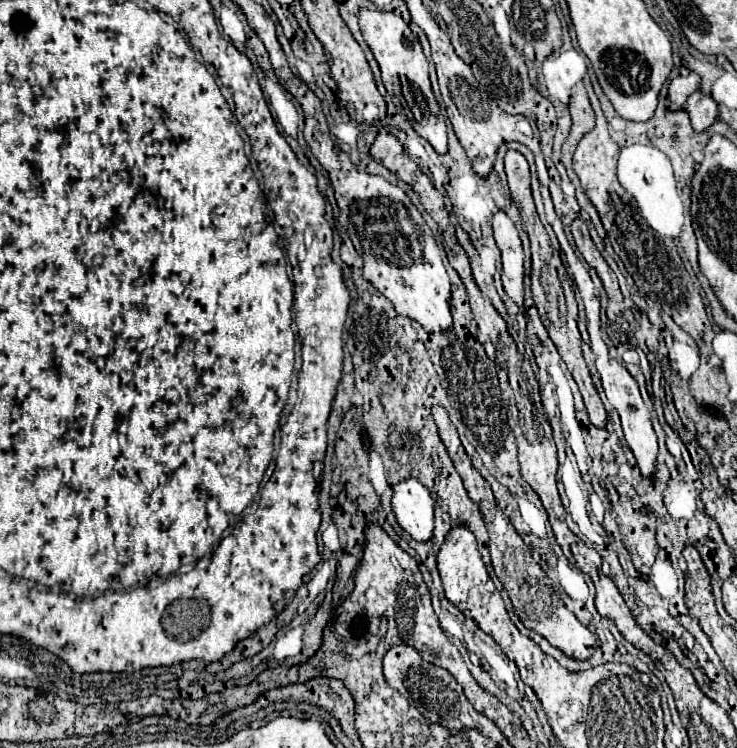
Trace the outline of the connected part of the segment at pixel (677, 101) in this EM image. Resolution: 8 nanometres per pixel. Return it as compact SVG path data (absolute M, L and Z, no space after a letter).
M688 72L688 74L682 74L678 78L674 78L670 82L670 90L668 90L668 98L670 98L670 110L680 110L686 102L686 98L700 90L700 82L702 78L694 72Z

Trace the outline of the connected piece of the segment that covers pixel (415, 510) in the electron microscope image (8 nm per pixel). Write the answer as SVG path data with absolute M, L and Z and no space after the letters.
M404 480L394 486L392 508L396 522L414 540L426 542L434 534L434 500L418 480Z

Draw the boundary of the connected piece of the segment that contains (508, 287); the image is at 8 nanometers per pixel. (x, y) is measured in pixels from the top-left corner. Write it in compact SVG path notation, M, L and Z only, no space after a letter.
M502 210L496 212L492 226L496 244L502 252L504 290L520 308L524 308L524 252L518 230Z

